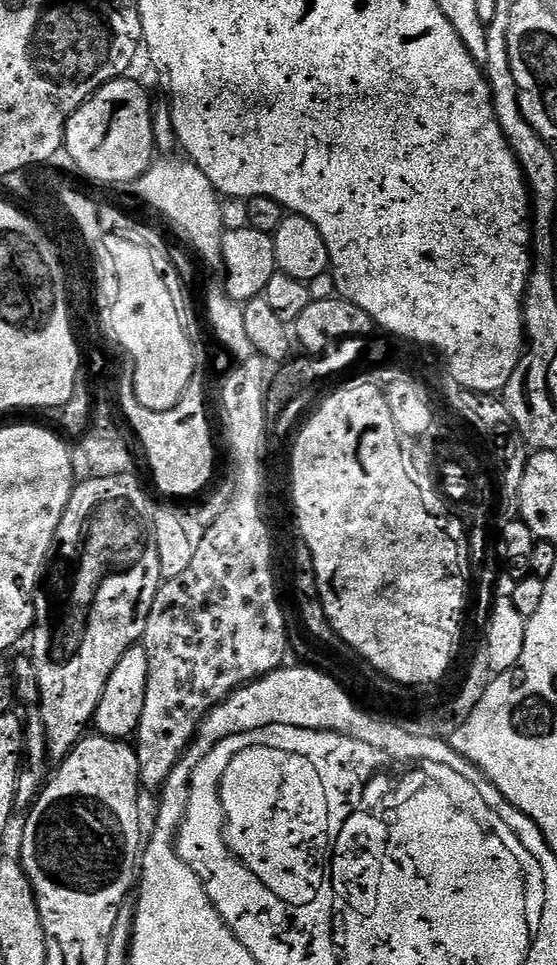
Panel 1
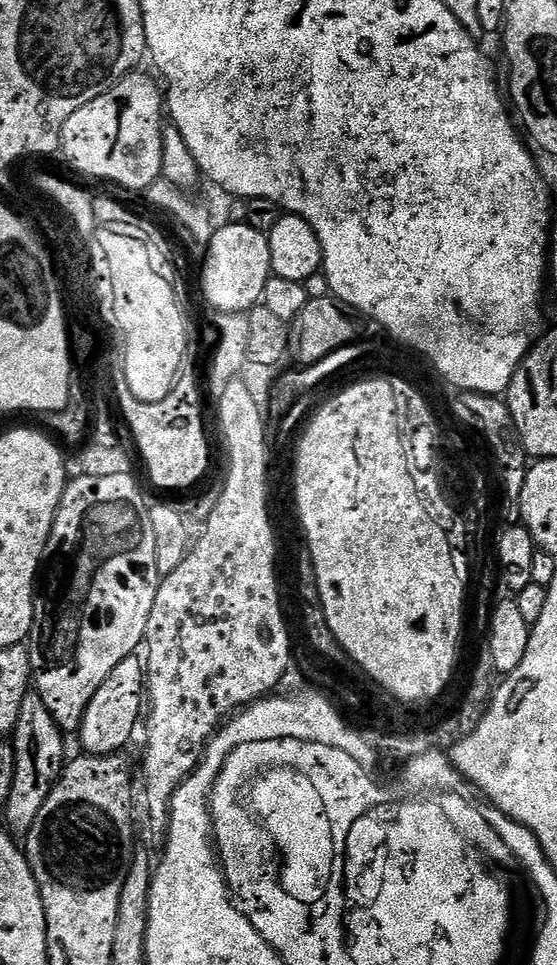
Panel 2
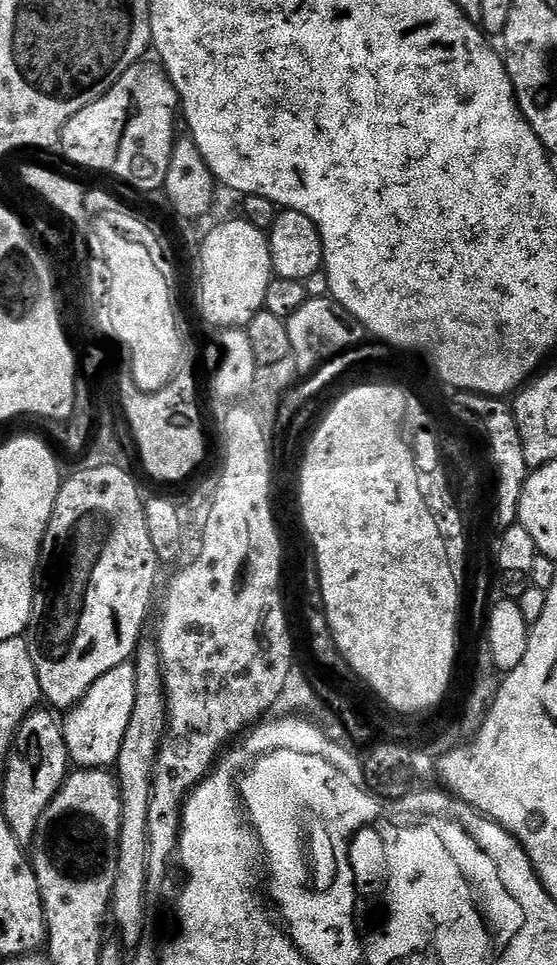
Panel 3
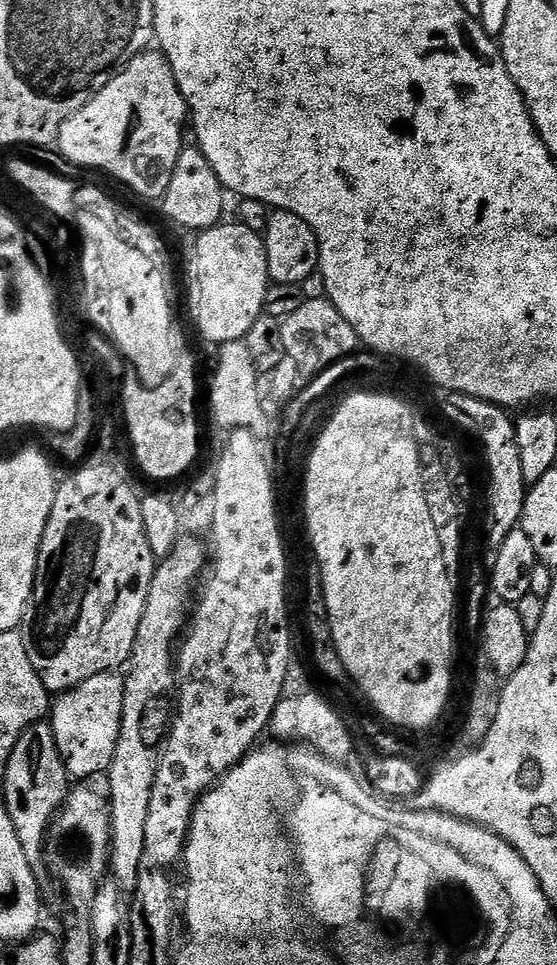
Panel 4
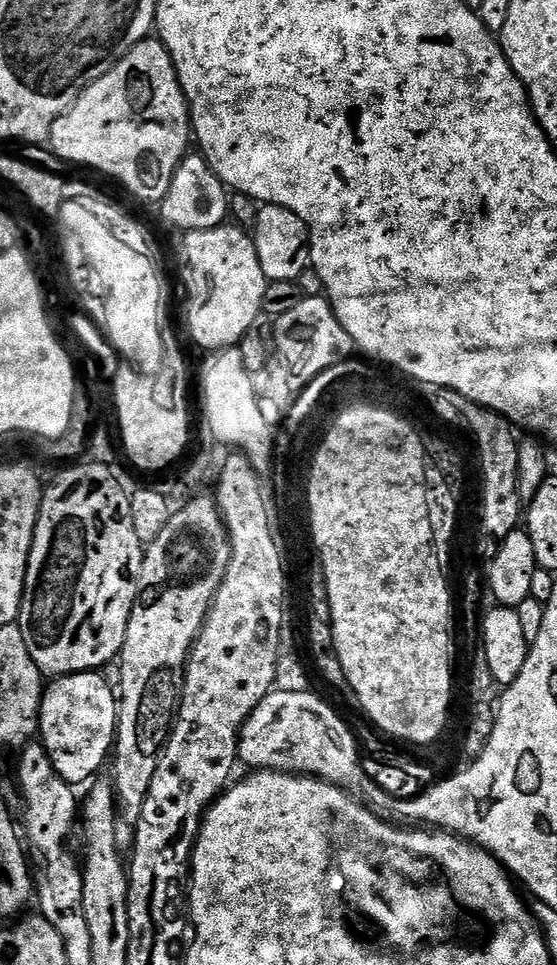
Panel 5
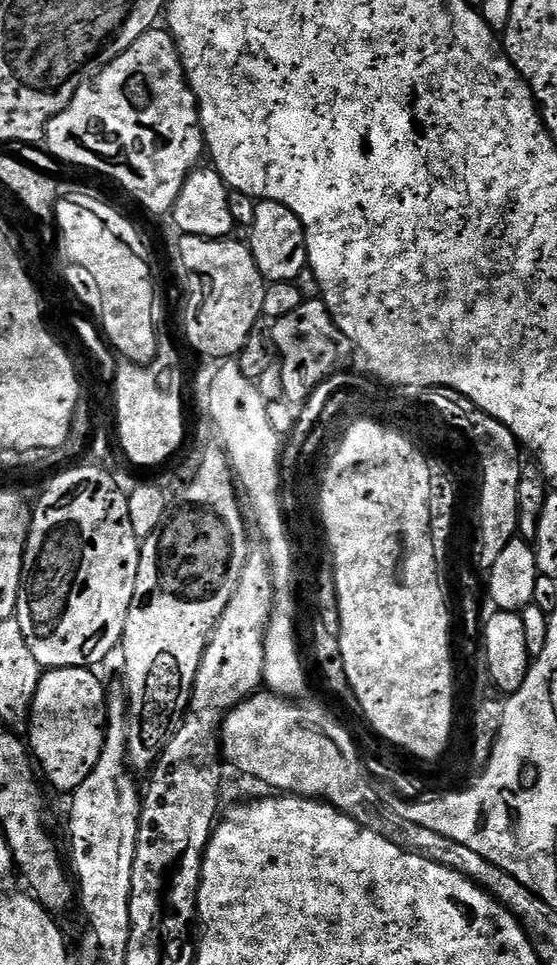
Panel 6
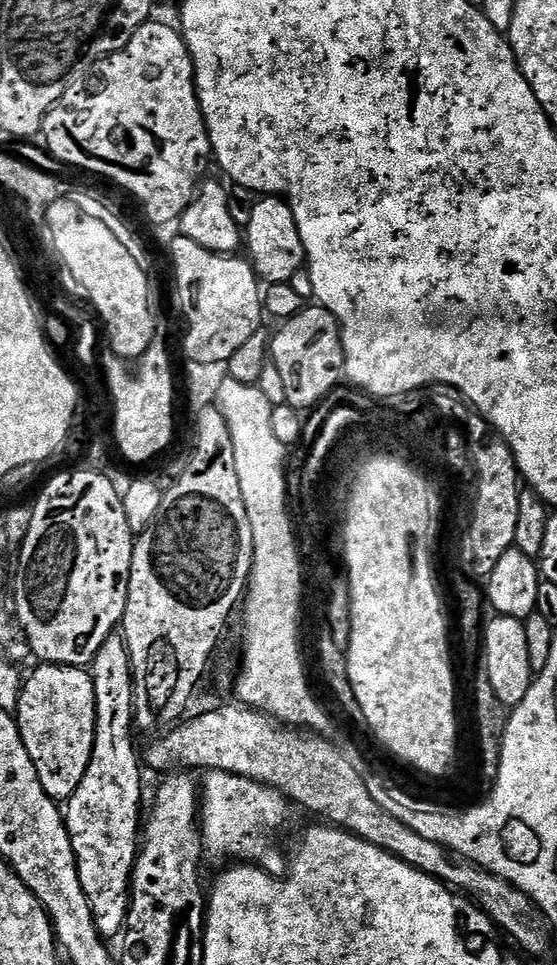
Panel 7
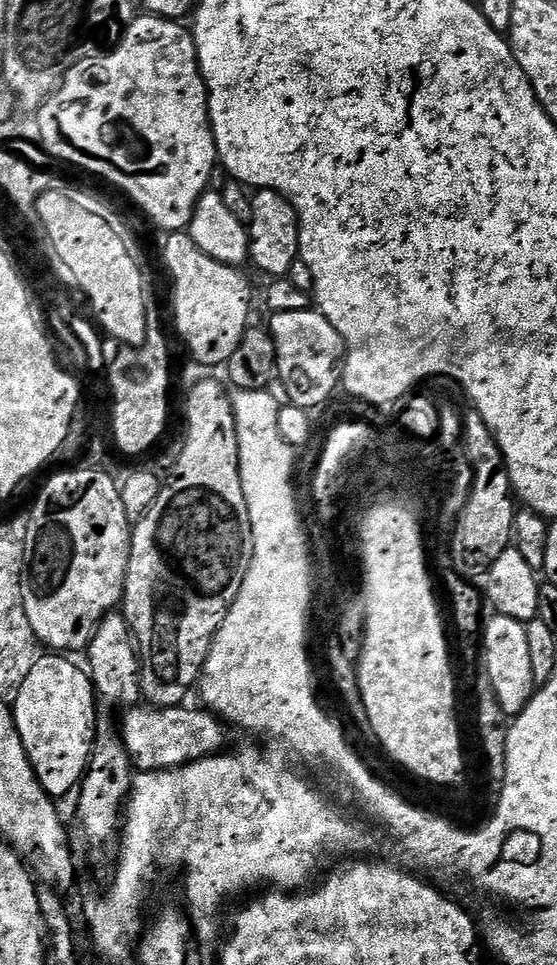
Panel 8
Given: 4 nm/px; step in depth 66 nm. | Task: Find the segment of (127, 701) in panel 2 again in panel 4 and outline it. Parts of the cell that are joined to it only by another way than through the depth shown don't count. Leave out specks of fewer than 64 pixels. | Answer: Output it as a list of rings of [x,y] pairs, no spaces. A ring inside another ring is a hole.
[[[115,671],[94,674],[94,678],[86,678],[77,688],[55,697],[50,723],[69,777],[107,773],[118,746],[123,705],[124,676]]]

